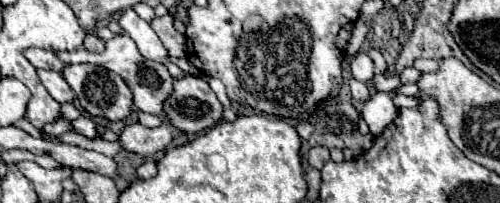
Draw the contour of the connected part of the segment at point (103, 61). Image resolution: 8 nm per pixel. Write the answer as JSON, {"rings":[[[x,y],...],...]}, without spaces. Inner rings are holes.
{"rings":[[[123,33],[123,35],[115,35],[111,41],[105,43],[105,51],[103,53],[89,53],[85,47],[79,47],[77,51],[69,53],[57,53],[57,57],[63,61],[63,63],[95,63],[95,65],[101,65],[105,69],[111,69],[115,71],[127,85],[129,89],[133,91],[133,103],[135,103],[135,109],[143,111],[143,113],[151,113],[151,115],[157,115],[157,117],[165,117],[161,115],[161,107],[165,105],[165,99],[169,99],[169,95],[173,93],[173,83],[175,79],[171,77],[171,73],[167,71],[165,65],[161,63],[155,63],[155,61],[149,61],[145,59],[137,45],[133,43],[133,39]]]}

